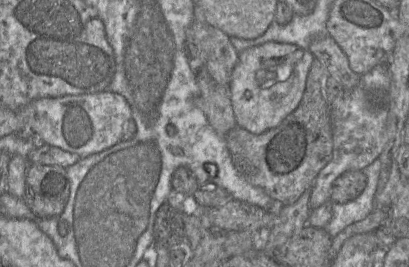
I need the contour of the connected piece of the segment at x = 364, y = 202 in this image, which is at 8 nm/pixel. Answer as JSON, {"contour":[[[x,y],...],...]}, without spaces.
{"contour":[[[376,159],[362,170],[367,177],[367,184],[363,192],[355,200],[346,204],[332,204],[332,218],[324,228],[332,238],[349,225],[363,220],[372,212],[380,170],[381,162]]]}

